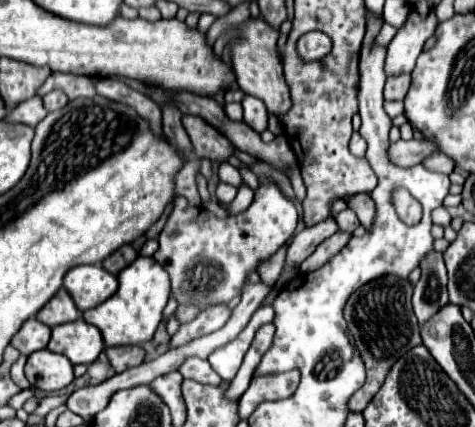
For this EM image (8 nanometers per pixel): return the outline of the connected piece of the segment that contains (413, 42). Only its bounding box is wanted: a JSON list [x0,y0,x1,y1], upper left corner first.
[376,11,438,77]

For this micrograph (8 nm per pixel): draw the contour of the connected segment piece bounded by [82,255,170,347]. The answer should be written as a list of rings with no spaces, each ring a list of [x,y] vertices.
[[[138,255],[138,259],[132,265],[118,273],[118,283],[118,291],[110,299],[82,313],[84,321],[96,325],[102,331],[106,347],[140,345],[144,341],[150,341],[162,321],[162,311],[170,297],[168,273],[152,257]]]

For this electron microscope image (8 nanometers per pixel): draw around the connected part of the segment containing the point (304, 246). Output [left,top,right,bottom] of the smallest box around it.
[284,217,338,271]

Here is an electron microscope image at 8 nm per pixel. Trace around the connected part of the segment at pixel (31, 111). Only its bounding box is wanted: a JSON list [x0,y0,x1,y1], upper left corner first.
[4,97,44,127]

